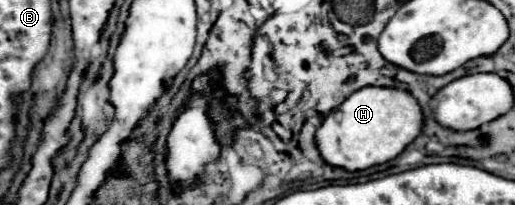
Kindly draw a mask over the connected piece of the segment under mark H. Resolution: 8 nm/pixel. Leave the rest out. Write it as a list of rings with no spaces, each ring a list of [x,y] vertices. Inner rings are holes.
[[[363,87],[325,117],[317,131],[317,147],[329,165],[361,171],[395,159],[421,131],[423,111],[409,91],[395,87]]]

